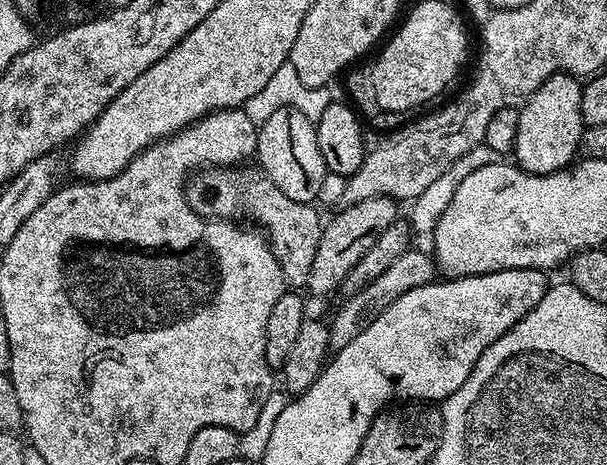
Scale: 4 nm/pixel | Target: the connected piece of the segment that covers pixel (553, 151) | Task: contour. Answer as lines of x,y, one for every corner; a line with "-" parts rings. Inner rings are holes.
559,71
544,81
519,108
517,137
513,148
515,166
534,175
548,175
572,166
585,126
581,117
582,100
583,83
576,76

